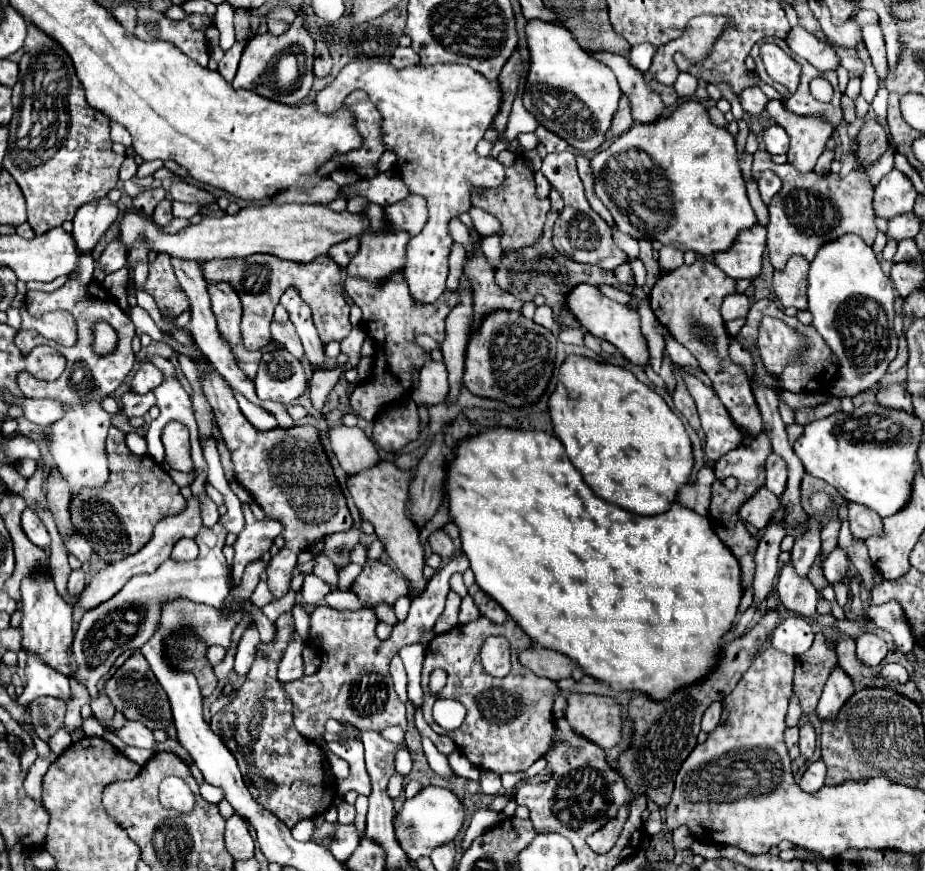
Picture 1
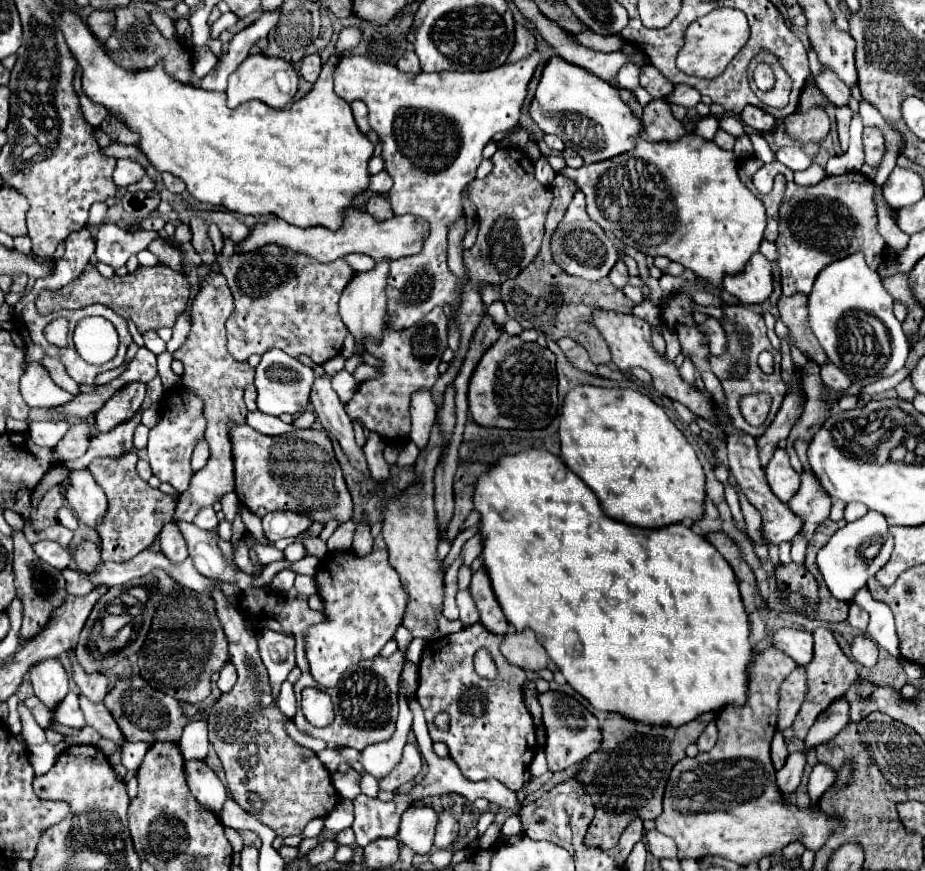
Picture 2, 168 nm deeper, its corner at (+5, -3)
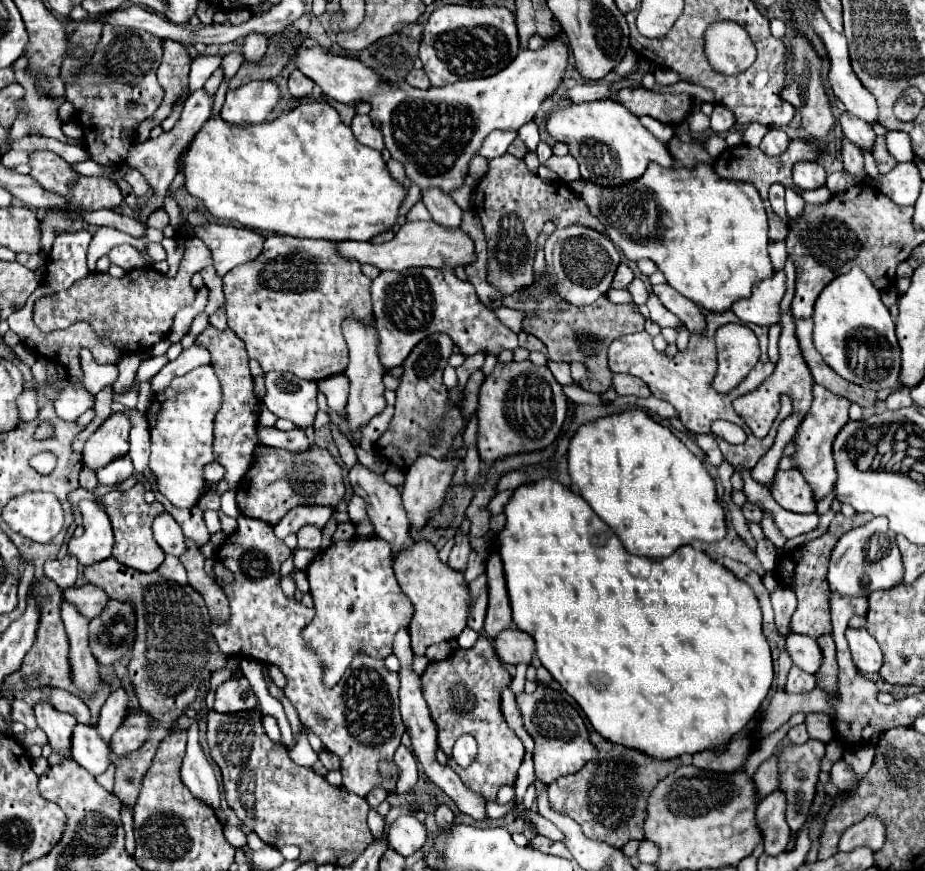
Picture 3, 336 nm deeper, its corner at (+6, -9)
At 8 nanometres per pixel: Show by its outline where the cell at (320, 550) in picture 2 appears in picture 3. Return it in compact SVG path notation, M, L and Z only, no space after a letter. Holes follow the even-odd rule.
M301 527L301 531L297 531L297 539L299 539L299 549L311 549L311 551L321 549L321 529L319 527Z

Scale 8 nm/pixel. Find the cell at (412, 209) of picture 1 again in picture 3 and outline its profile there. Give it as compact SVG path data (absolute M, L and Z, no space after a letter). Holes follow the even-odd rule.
M433 221L405 223L389 243L375 245L371 241L345 241L345 243L337 243L337 249L345 259L357 259L359 263L369 263L379 269L393 269L393 271L403 271L409 267L455 269L459 265L463 265L463 267L471 265L477 259L475 243L465 231L461 231L459 227L457 229L441 227L439 223L433 223Z

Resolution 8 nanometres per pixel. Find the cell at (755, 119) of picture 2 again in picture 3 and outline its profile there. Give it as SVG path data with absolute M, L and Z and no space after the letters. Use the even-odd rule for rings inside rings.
M769 129L769 133L763 137L759 149L769 155L769 157L775 157L775 155L781 155L785 153L785 147L789 145L789 137L785 131L781 129Z

